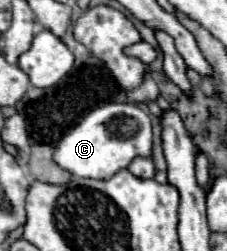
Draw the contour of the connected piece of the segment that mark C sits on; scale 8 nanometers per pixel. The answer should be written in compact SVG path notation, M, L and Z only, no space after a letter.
M110 102L92 110L78 126L74 126L58 144L54 160L74 176L92 178L92 180L110 180L136 156L152 154L152 122L146 112L134 104Z

